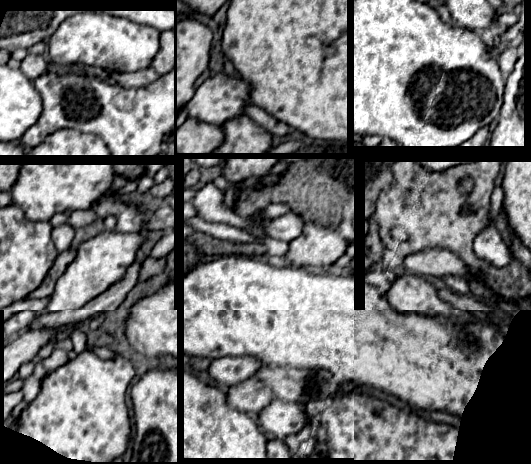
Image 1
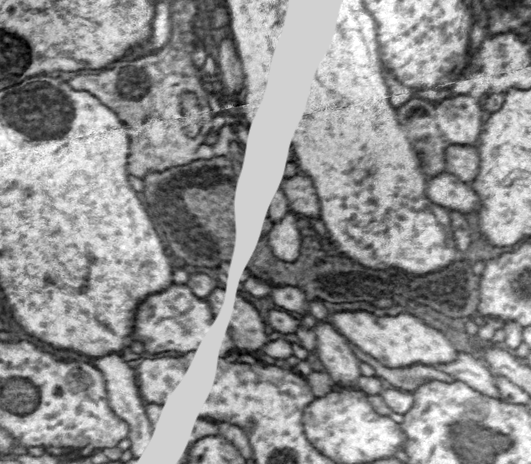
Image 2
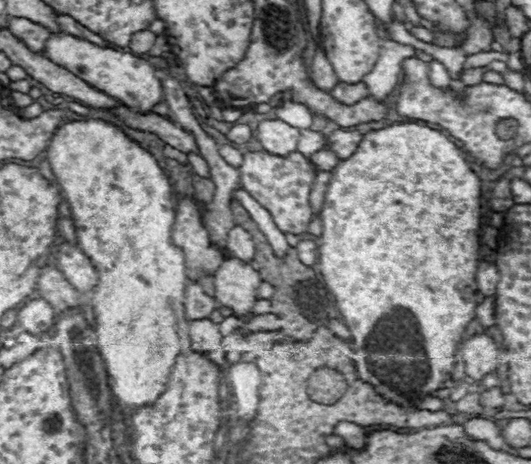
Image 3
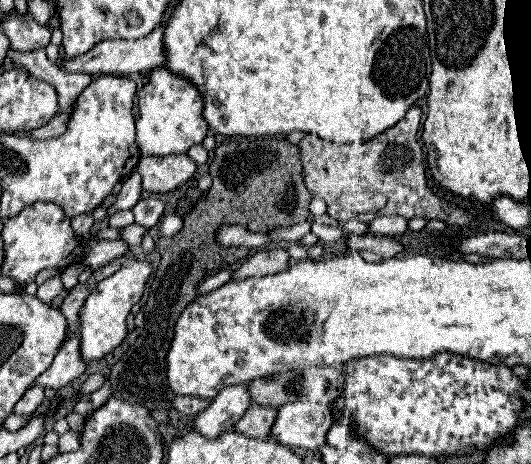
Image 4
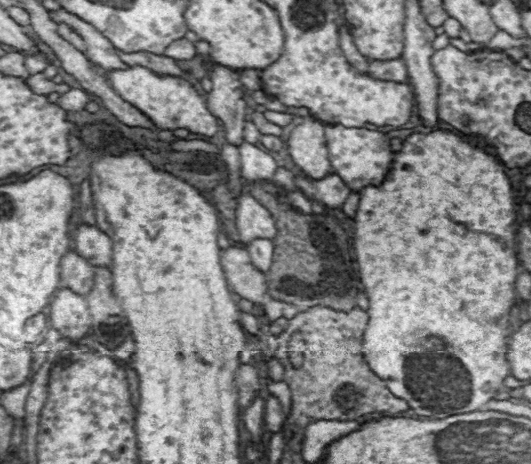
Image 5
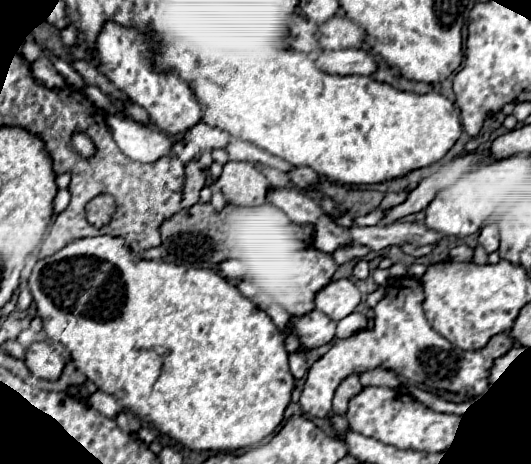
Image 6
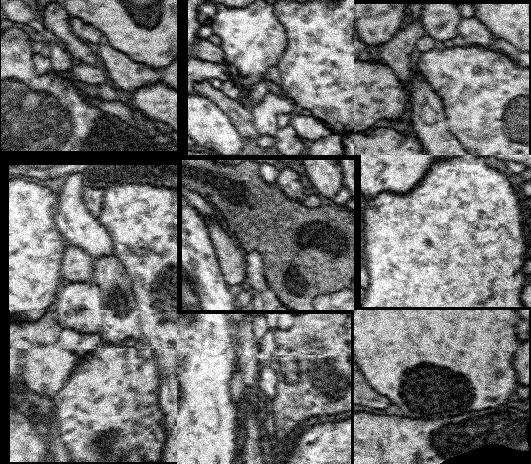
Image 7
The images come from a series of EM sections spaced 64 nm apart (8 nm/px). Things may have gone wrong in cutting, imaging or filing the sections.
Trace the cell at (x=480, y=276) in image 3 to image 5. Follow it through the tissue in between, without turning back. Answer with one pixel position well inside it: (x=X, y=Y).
(x=525, y=287)

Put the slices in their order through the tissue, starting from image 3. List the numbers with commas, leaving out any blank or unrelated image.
3, 6, 1, 5, 2, 4, 7

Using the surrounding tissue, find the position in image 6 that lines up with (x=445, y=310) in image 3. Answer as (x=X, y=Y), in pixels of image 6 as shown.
(x=106, y=354)

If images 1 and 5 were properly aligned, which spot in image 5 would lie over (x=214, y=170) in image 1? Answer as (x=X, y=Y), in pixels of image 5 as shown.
(x=285, y=158)

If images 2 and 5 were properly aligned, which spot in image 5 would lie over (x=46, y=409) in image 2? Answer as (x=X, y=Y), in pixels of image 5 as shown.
(x=507, y=99)

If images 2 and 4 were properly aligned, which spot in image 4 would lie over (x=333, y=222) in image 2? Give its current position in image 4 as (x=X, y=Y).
(x=233, y=286)

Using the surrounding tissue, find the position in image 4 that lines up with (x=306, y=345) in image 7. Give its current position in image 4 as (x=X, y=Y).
(x=348, y=187)

